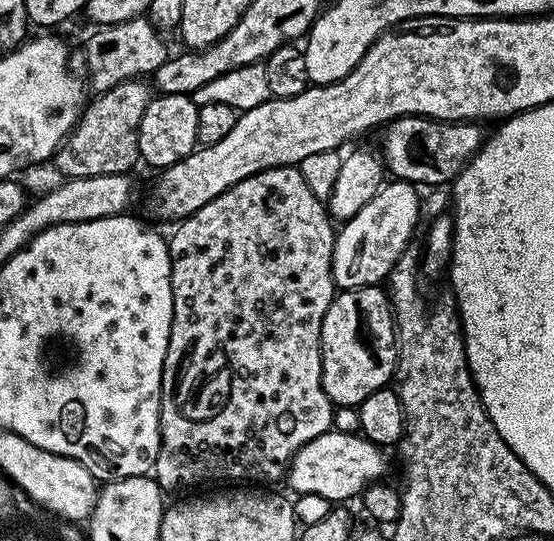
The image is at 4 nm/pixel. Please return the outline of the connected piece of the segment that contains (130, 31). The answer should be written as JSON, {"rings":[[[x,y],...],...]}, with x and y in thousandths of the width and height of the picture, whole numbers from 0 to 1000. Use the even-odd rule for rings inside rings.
{"rings":[[[269,35],[226,37],[220,44],[193,44],[155,81],[155,111],[162,116],[159,155],[171,172],[202,166],[202,159],[227,148],[269,142],[303,109],[294,61]],[[170,161],[170,163],[168,163]]]}

